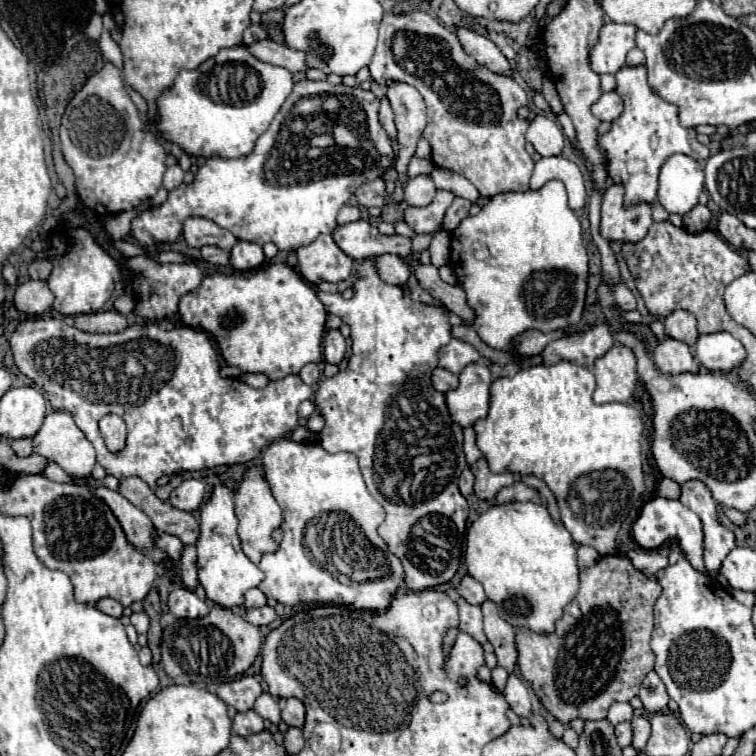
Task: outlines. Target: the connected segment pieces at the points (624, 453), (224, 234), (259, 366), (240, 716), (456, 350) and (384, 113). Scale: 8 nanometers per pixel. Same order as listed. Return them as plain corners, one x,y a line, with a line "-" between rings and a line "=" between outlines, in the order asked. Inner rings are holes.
558,362
554,366
530,366
530,368
520,368
514,376
504,376
504,378
496,378
494,384
490,384
490,410
488,416
482,420
474,422
474,430
476,430
476,444
482,450
484,458
490,464
492,472
506,472
510,470
512,474
520,474
520,476
538,476
542,478
548,488
554,492
556,502
560,506
560,514
562,514
562,524
564,528
572,534
572,538
578,544
590,546
594,548
600,556
606,554
614,554
616,552
616,534
620,528
620,522
624,520
626,524
632,524
640,512
640,498
644,492
644,480
642,480
642,462
640,462
640,434
642,434
642,420
636,408
628,406
628,404
594,404
592,402
592,392
596,388
596,380
594,374
584,368
578,366
574,362
=
192,216
184,222
184,240
192,248
202,248
206,244
220,246
222,250
230,250
236,244
236,236
224,228
220,228
216,222
202,218
202,216
=
266,264
250,274
210,274
204,276
194,292
180,298
180,316
184,326
204,330
214,338
218,350
228,366
236,366
242,372
262,372
270,380
280,380
288,374
298,374
308,362
322,358
322,336
326,330
326,310
310,286
288,264
=
254,710
238,712
232,718
232,732
238,736
250,736
250,734
256,734
262,730
264,730
264,720
=
452,338
450,344
446,344
438,350
438,366
446,368
454,374
460,374
464,366
478,362
478,360
480,360
478,350
472,344
456,340
456,338
=
382,96
380,102
382,102
382,104
380,104
380,122
382,122
382,126
386,128
386,132
390,134
390,138
396,138
396,126
394,126
392,106
390,106
390,102
388,102
386,96

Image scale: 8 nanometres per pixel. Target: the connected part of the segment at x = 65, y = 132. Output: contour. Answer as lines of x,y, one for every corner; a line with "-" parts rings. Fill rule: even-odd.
104,62
102,70
90,76
88,82
82,86
82,90
76,92
68,102
60,122
60,142
62,142
64,160
70,164
74,172
76,190
82,204
96,210
100,215
134,210
140,202
152,198
162,186
162,176
166,172
166,164
164,164
166,152
156,134
142,130
142,120
138,116
138,110
122,84
120,70
112,62

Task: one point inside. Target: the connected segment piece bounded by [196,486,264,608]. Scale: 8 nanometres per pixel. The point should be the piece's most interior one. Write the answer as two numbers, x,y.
226,573

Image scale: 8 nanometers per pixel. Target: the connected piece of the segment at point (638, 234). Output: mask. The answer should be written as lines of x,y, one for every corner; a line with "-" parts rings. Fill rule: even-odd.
608,184
602,198
602,220
600,220
600,236
608,242
640,242
652,222
652,206
648,204
634,204
630,208
622,206
624,188
620,184

